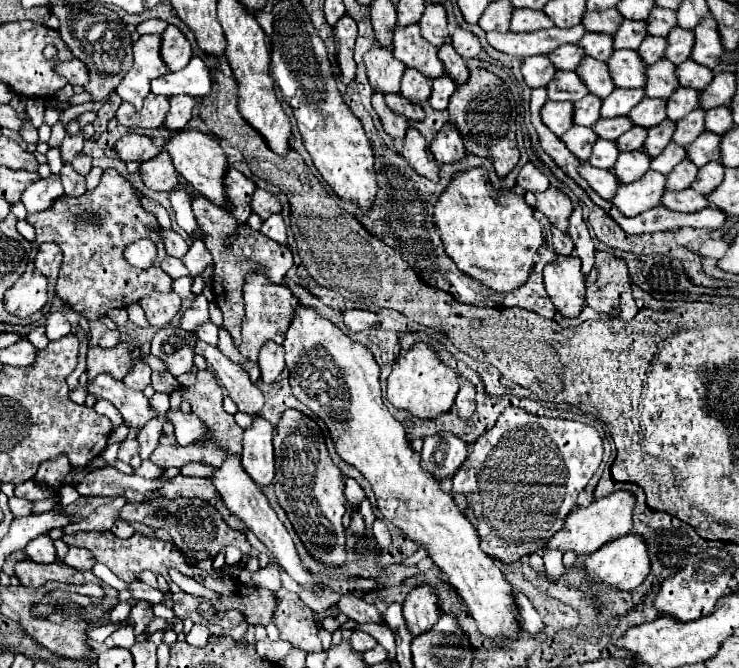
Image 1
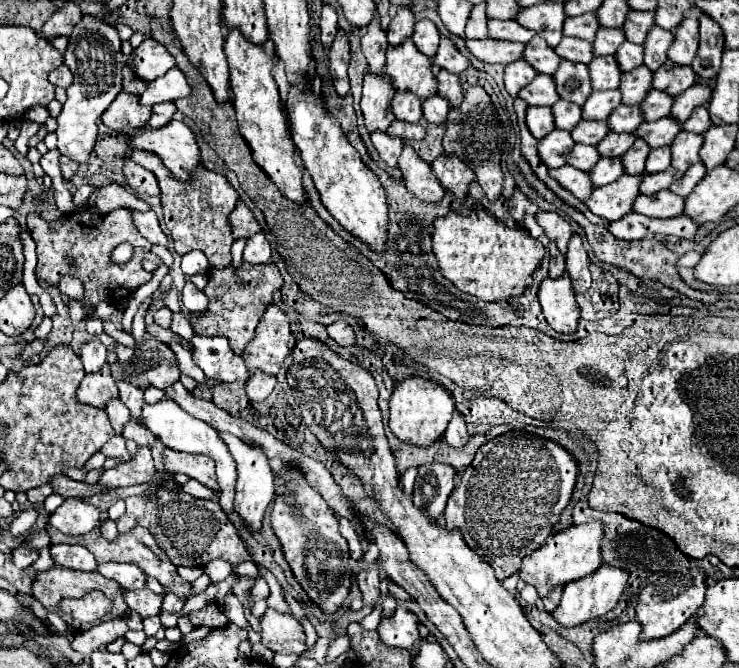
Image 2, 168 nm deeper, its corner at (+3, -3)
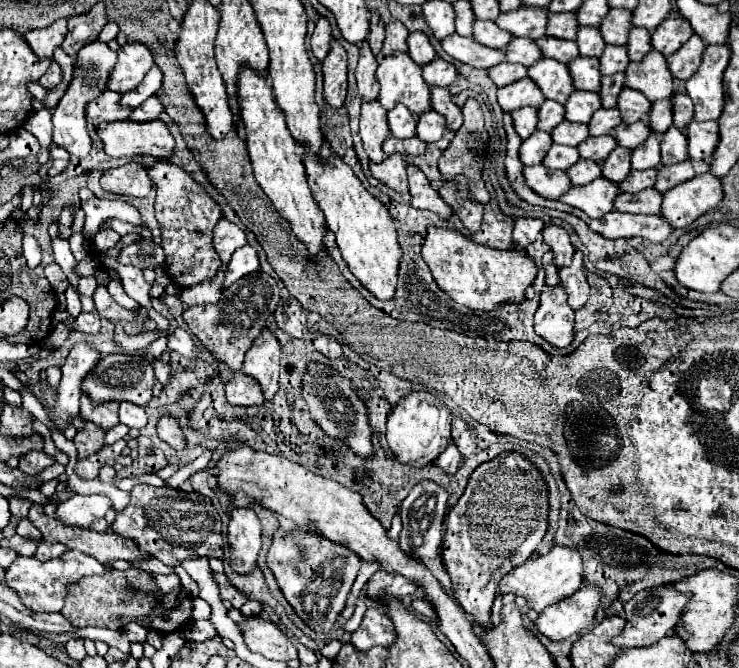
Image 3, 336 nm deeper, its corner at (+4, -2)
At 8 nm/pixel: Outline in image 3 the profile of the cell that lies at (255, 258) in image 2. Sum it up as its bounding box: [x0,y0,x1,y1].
[225,244,259,286]

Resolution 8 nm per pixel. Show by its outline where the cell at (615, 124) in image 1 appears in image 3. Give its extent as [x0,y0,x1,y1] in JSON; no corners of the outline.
[551,120,589,146]

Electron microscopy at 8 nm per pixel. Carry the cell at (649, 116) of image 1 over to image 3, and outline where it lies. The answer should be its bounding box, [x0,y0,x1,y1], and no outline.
[589,108,623,136]

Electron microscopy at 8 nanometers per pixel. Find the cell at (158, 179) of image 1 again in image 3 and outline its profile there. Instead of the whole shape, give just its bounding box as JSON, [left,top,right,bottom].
[101,162,151,196]

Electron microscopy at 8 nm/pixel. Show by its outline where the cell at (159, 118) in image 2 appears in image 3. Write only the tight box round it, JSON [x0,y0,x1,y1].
[129,96,163,122]

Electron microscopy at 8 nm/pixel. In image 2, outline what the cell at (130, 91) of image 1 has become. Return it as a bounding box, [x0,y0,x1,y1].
[124,65,146,95]

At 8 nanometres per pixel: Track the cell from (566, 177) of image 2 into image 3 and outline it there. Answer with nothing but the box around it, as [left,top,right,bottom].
[523,164,571,200]

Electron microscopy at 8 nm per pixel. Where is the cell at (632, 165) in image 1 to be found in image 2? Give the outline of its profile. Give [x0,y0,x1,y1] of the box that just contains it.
[588,157,624,187]

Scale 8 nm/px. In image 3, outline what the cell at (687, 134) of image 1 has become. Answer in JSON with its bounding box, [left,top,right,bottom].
[613,120,655,148]

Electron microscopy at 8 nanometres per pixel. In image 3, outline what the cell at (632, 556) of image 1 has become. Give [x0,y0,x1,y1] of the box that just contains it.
[535,584,601,640]

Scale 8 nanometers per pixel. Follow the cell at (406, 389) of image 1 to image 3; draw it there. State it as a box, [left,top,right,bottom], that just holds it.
[387,392,451,466]

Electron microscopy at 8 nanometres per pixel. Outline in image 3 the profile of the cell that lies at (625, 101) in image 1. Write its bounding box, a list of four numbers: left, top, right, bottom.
[565,90,601,124]

